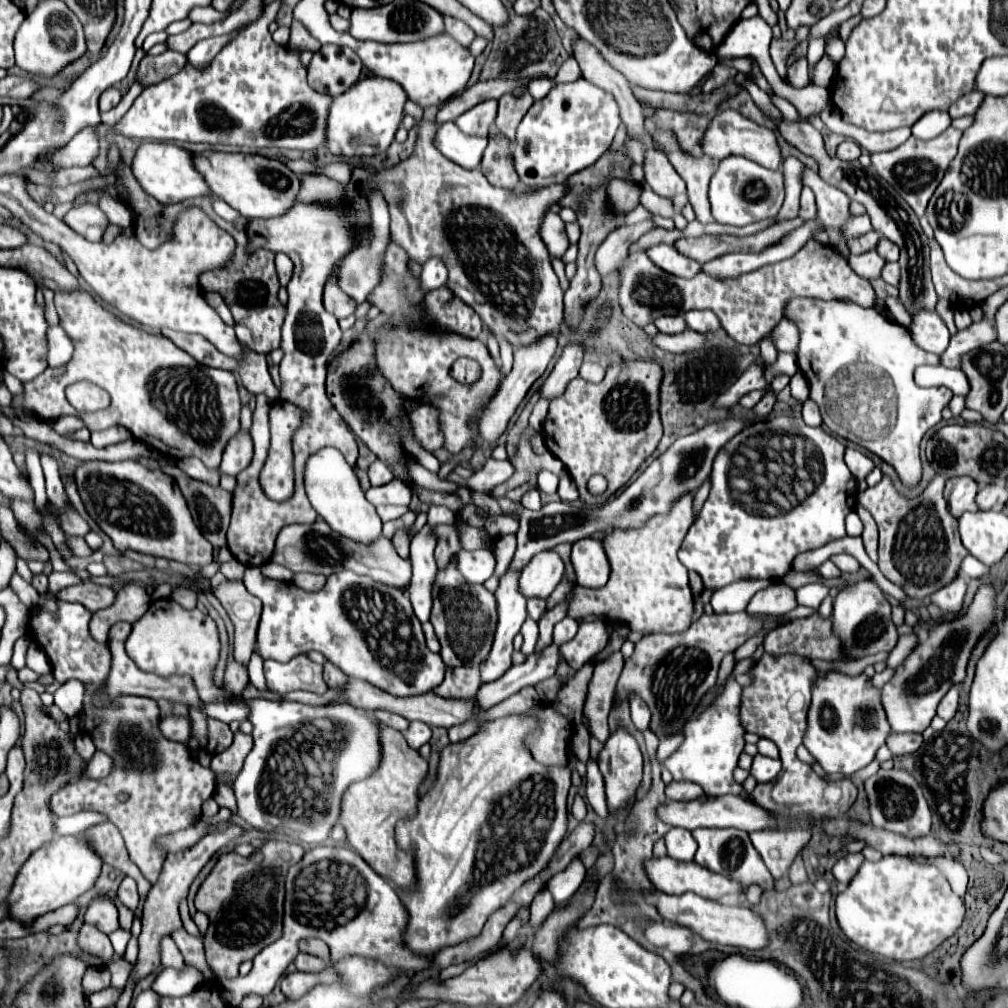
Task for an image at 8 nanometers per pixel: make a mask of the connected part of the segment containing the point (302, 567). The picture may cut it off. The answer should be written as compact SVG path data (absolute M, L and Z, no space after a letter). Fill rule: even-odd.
M316 519L314 525L288 525L288 527L284 527L278 533L272 561L288 567L294 573L308 571L308 573L320 573L326 577L332 575L334 571L350 569L358 575L368 575L374 581L380 581L380 583L386 583L392 587L404 587L410 583L410 577L412 577L410 561L400 559L396 549L392 547L390 539L386 539L384 535L378 537L378 541L374 541L374 545L356 545L356 541L350 541L348 537L332 533L330 525L326 525L324 519ZM288 547L294 551L300 551L300 555L294 555L294 559L290 559L290 555L286 555Z

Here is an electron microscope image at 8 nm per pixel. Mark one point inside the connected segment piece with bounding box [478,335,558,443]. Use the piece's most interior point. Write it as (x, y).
(530, 362)

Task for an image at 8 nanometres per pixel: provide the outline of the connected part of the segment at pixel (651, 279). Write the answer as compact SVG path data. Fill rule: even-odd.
M810 239L794 257L788 257L786 261L764 265L754 273L744 273L742 277L724 281L706 277L706 273L698 273L694 279L680 279L662 273L654 267L646 253L640 251L630 255L620 269L620 283L618 301L622 305L622 313L638 327L654 323L654 319L662 315L682 315L690 309L712 309L720 317L724 331L742 345L762 341L780 323L784 305L792 297L850 299L862 307L876 305L876 293L870 281L858 277L850 269L846 257L842 257L832 245L822 245L814 239Z

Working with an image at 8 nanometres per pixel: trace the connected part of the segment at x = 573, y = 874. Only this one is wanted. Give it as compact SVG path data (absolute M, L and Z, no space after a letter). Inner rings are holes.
M574 859L562 873L557 873L549 880L546 888L554 900L569 900L584 881L584 875L586 867L582 865L580 859Z

